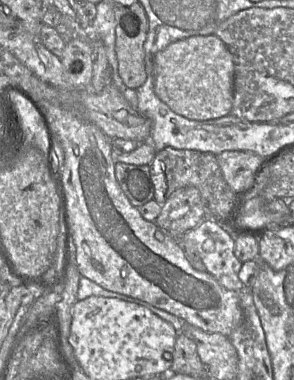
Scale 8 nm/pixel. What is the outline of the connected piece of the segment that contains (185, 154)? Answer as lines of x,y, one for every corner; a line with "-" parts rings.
166,147
157,152
150,164
150,175
154,186
154,200
163,205
173,192
184,187
199,190
206,206
206,218
225,223
233,206
236,193
225,181
217,156
209,152

